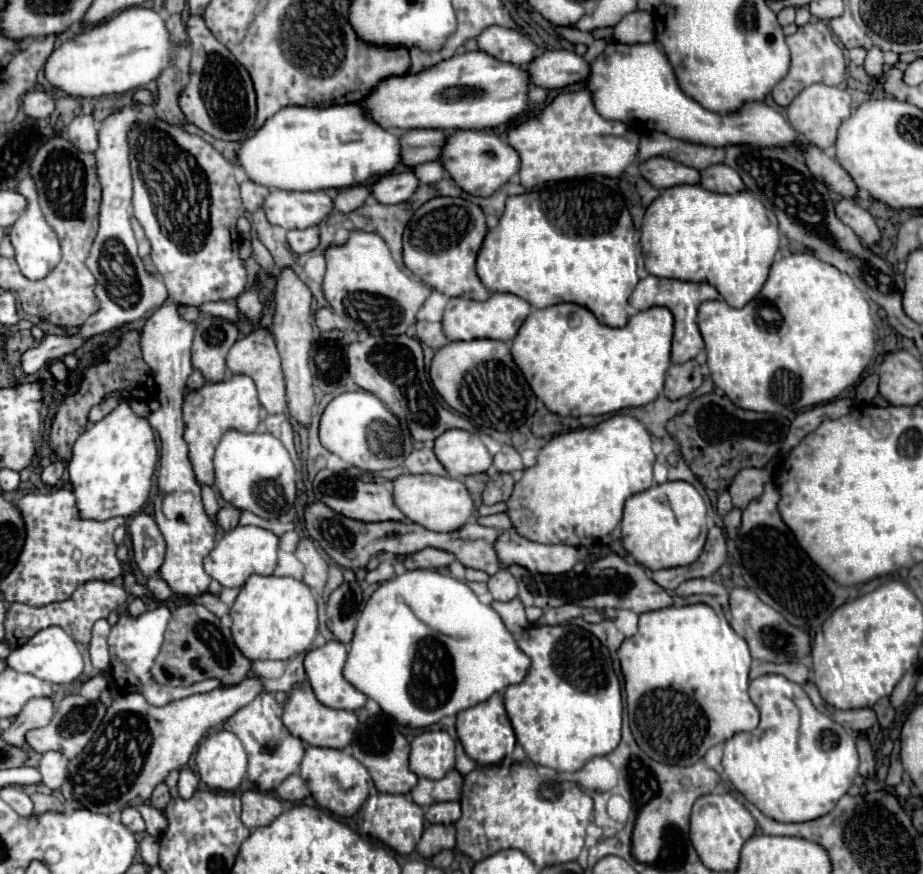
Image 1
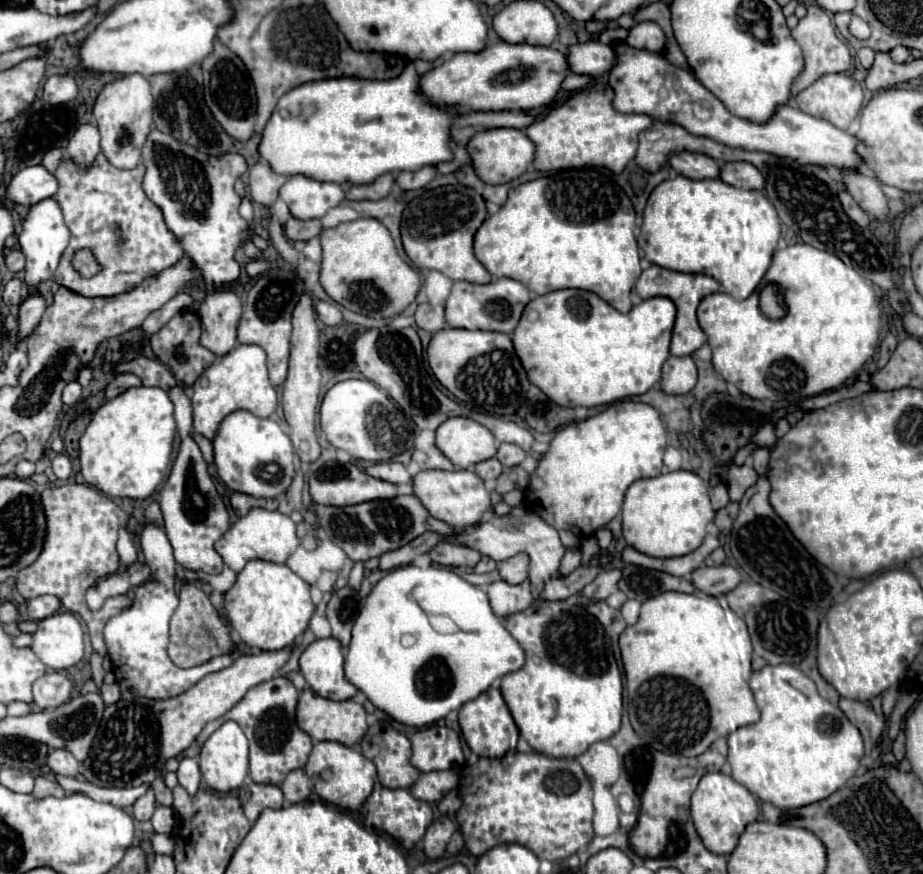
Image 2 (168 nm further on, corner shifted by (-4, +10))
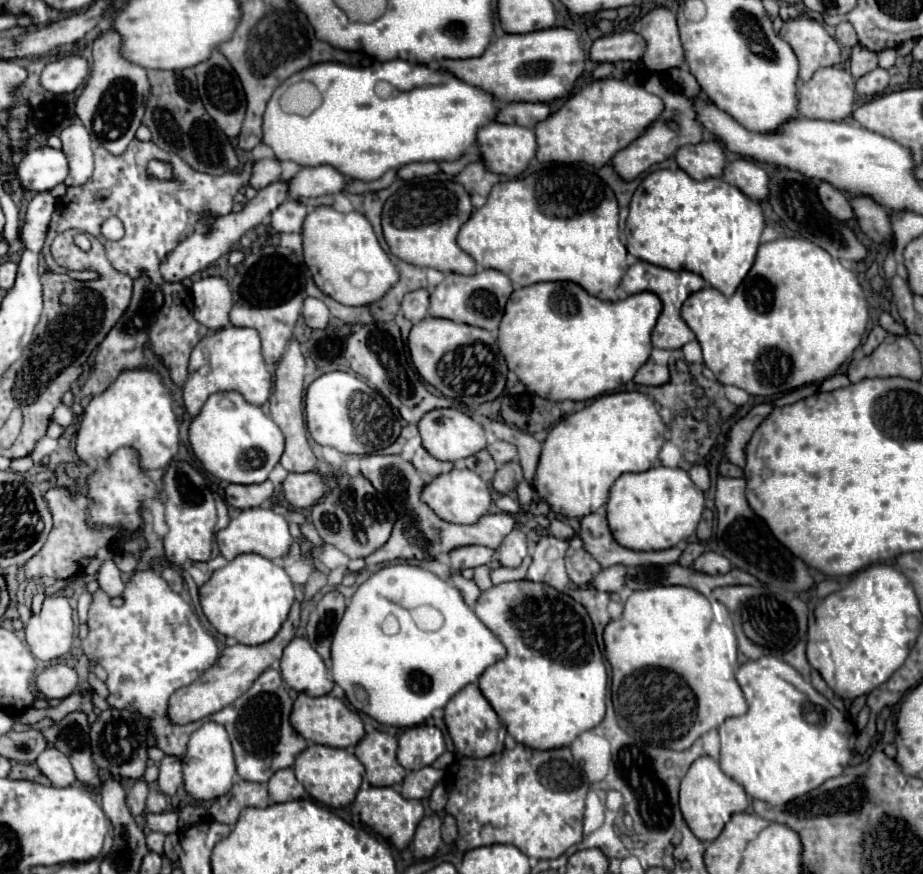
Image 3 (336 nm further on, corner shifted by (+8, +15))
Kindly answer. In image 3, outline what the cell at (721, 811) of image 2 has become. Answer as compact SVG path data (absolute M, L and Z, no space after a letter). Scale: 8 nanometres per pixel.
M702 756L698 758L688 774L682 778L682 786L680 786L680 810L684 814L684 820L688 824L688 828L692 830L692 834L696 838L700 838L702 842L712 842L718 838L718 834L722 832L724 824L730 820L732 814L736 812L746 812L748 802L746 802L746 792L744 788L734 782L730 776L726 776L718 762L712 760L710 756Z

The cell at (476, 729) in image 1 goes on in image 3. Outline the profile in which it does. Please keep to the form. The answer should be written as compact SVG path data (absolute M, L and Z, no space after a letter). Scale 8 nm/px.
M478 684L464 686L444 708L444 722L448 728L448 734L456 746L456 750L464 756L472 758L484 758L504 749L504 741L507 735L506 729L500 723L498 714L490 706L490 702L480 692Z

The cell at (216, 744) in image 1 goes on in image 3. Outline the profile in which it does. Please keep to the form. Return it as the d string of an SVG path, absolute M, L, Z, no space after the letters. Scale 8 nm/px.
M206 722L202 724L188 742L188 752L182 758L182 768L184 768L184 788L186 792L196 798L196 800L212 800L228 792L232 786L232 778L236 774L234 766L234 754L232 754L232 744L226 734L226 728L218 722Z

